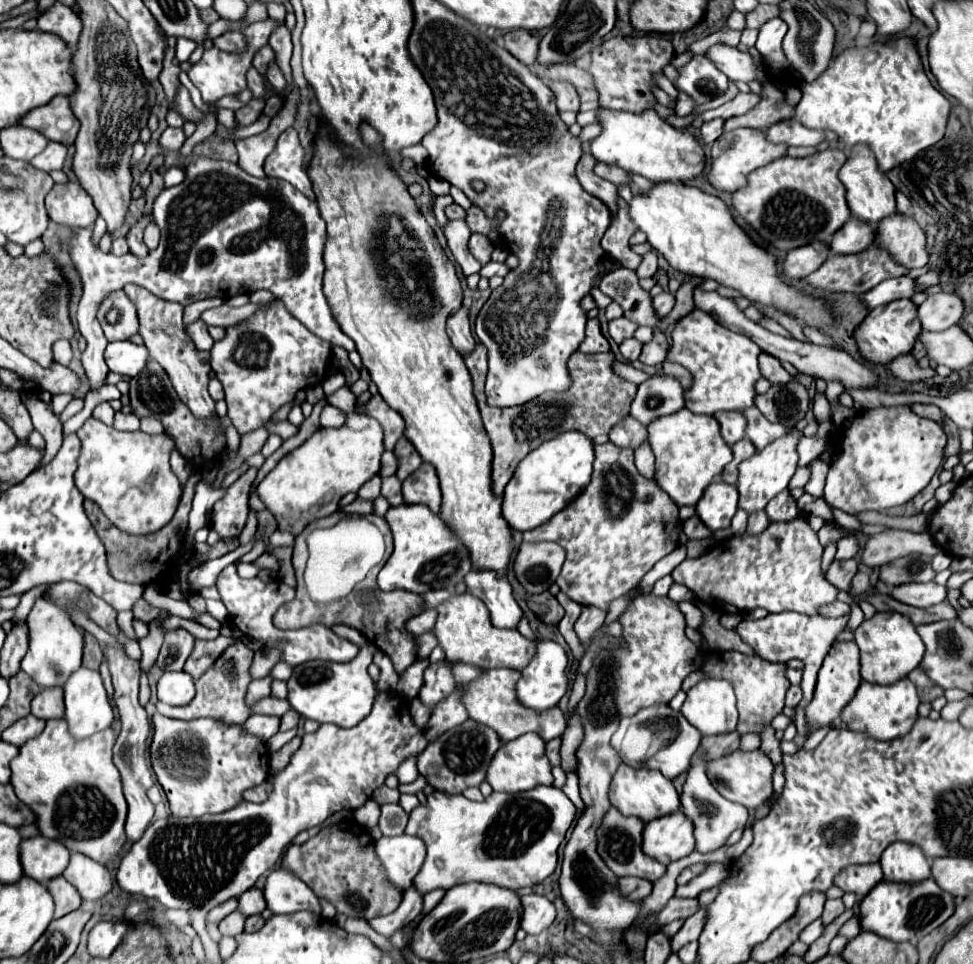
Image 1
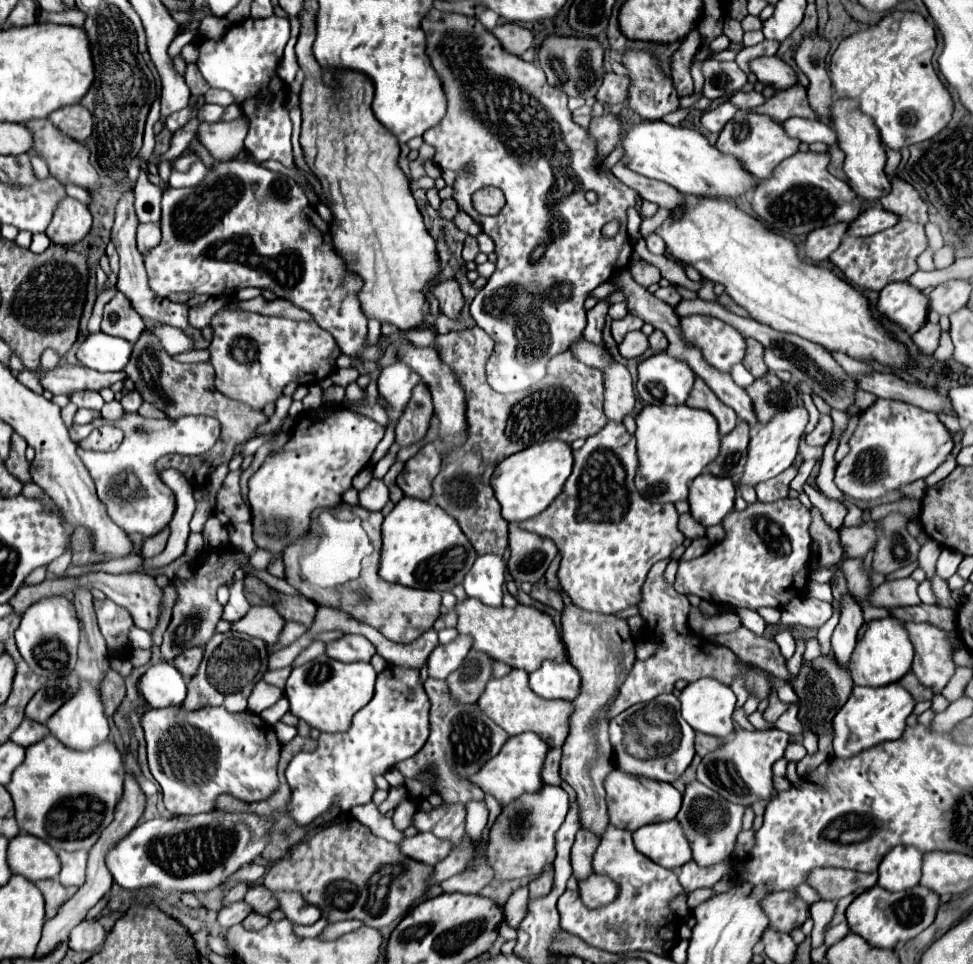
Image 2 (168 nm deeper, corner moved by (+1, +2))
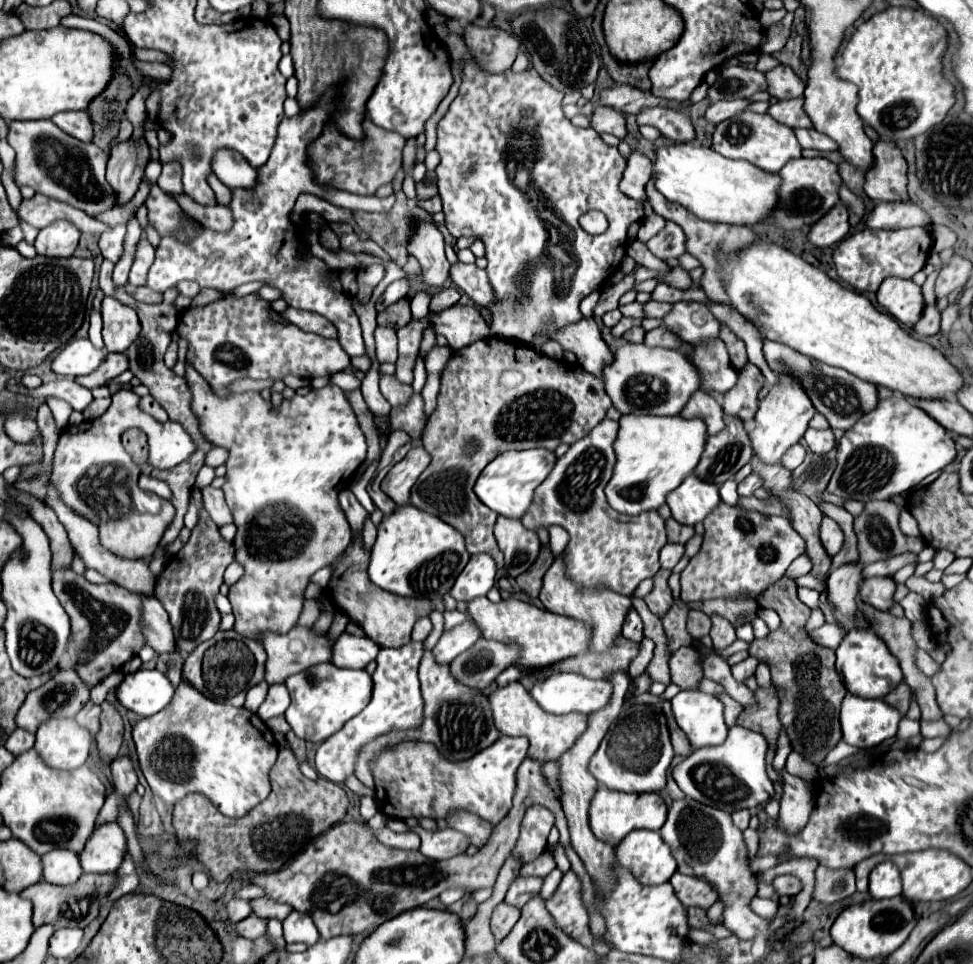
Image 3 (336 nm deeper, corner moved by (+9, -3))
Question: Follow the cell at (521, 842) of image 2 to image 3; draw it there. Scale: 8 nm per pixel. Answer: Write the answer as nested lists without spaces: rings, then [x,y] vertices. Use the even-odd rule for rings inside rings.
[[[532,805],[522,819],[522,833],[514,847],[514,853],[518,853],[524,863],[534,861],[546,849],[546,837],[552,825],[554,815],[542,805]]]

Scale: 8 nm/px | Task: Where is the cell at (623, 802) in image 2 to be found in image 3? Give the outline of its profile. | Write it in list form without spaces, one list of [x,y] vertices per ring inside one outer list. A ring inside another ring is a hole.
[[[600,787],[592,799],[588,823],[596,839],[616,847],[634,829],[658,831],[666,821],[666,811],[668,811],[666,803],[658,793],[622,793],[622,791],[608,791]]]

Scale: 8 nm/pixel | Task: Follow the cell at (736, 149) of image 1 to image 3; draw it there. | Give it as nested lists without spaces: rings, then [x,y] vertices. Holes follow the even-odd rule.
[[[742,111],[718,123],[712,135],[712,149],[728,159],[746,159],[768,173],[778,173],[790,159],[802,157],[802,147],[798,145],[796,135],[788,125],[778,123],[768,113],[760,115],[752,111]]]

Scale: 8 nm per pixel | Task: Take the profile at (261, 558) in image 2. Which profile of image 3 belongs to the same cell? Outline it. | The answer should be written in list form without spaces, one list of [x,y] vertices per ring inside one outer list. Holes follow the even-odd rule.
[[[230,563],[228,565],[228,569],[226,569],[226,573],[224,573],[224,583],[230,587],[230,585],[234,585],[238,579],[240,579],[240,575],[244,575],[244,569],[242,569],[242,565],[240,563]]]

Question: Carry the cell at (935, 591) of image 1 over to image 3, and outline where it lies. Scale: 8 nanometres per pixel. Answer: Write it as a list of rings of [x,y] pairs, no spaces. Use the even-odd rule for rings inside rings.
[[[872,577],[872,579],[864,579],[862,587],[860,587],[860,601],[864,601],[866,605],[872,605],[878,611],[888,611],[894,603],[892,595],[894,595],[894,581],[890,577]]]

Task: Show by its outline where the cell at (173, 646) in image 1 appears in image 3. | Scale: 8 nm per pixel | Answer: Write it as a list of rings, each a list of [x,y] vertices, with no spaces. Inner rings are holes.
[[[200,509],[198,523],[192,529],[190,541],[166,563],[156,583],[156,597],[170,615],[180,653],[190,653],[196,645],[216,635],[220,627],[220,613],[214,599],[222,585],[222,575],[232,561],[232,543],[222,539],[222,535],[218,533],[218,525],[208,517],[208,511]]]

